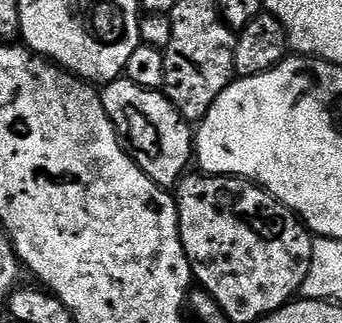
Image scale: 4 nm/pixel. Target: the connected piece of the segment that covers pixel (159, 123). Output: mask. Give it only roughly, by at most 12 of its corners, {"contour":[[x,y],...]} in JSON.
{"contour":[[127,79],[101,102],[121,148],[173,187],[195,153],[190,122]]}

